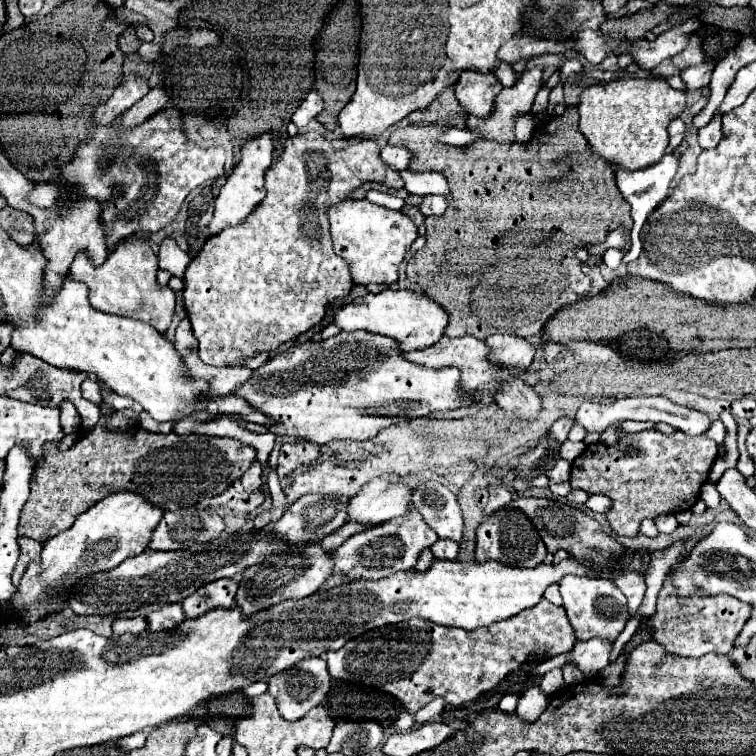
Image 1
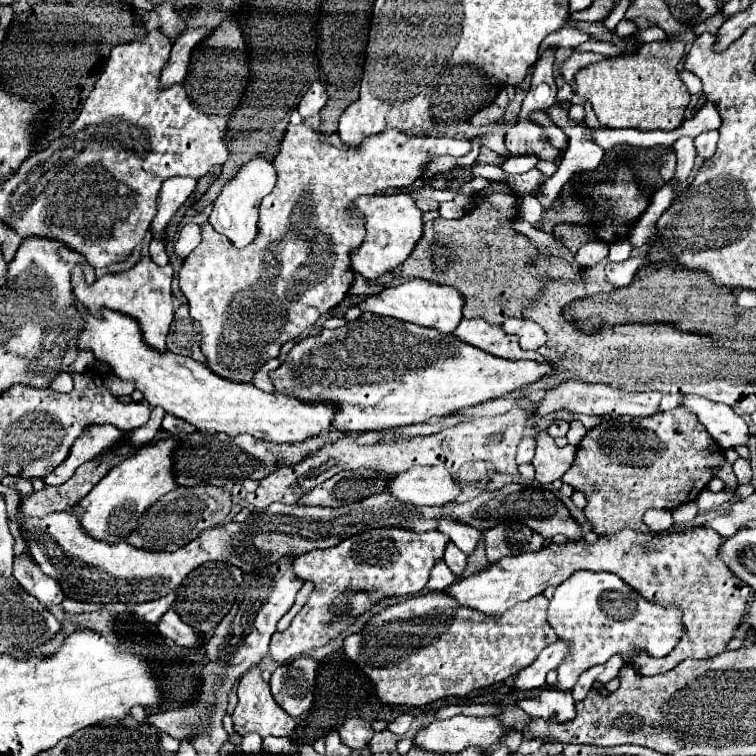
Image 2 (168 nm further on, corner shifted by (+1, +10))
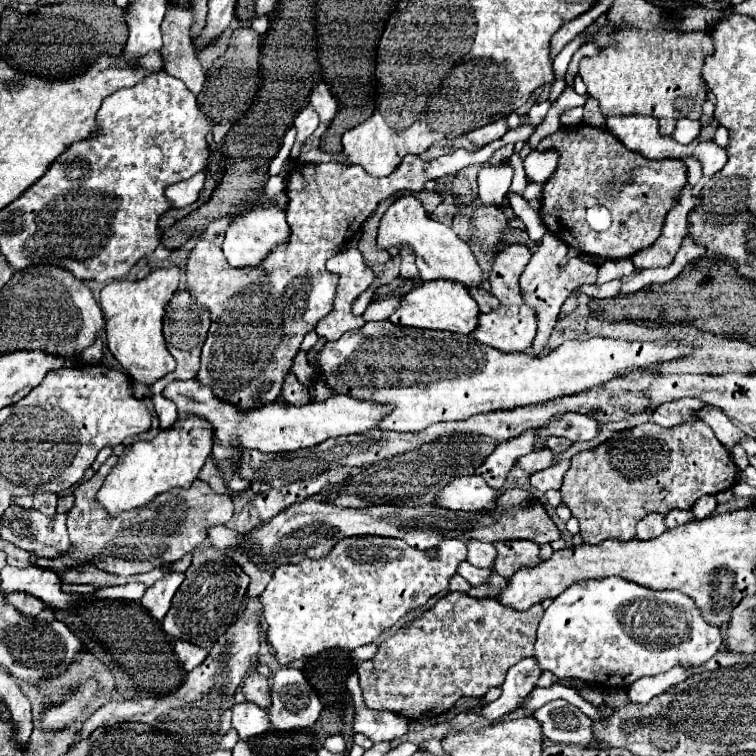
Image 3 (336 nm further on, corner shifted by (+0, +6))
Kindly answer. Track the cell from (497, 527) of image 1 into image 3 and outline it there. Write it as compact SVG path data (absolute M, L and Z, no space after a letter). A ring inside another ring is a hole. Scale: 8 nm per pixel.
M506 540L496 542L494 570L502 578L510 578L522 566L534 566L540 562L540 546L532 540Z

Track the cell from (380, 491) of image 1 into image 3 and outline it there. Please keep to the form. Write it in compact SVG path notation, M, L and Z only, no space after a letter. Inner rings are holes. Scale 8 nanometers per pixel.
M452 476L434 498L434 504L448 510L478 512L492 508L496 492L480 476Z

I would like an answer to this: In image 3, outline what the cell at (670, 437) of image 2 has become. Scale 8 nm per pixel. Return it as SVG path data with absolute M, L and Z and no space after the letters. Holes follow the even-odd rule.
M702 420L682 422L674 428L662 428L658 424L646 422L630 430L616 432L604 444L578 452L572 458L572 466L562 482L562 502L568 504L572 514L580 522L580 534L586 544L600 544L608 538L632 540L636 538L636 524L650 512L668 514L674 508L690 510L694 502L704 494L718 494L736 484L738 468L732 462L728 448L724 448L712 428Z

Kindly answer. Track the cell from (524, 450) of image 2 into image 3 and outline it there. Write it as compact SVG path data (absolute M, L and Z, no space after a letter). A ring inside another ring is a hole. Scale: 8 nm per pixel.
M566 412L562 416L552 418L548 424L538 428L534 450L536 452L544 450L544 440L550 436L566 436L568 440L576 442L576 440L594 438L596 430L598 430L598 424L594 422L594 418L578 414L578 412Z

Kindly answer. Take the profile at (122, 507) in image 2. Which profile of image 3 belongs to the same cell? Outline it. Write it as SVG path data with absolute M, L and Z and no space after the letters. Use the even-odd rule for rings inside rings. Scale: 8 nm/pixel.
M178 416L176 428L162 430L154 440L148 442L138 440L124 450L118 464L112 468L102 488L98 490L96 500L110 516L120 516L122 512L148 504L162 492L172 488L190 488L200 468L204 466L204 460L212 452L212 444L212 428L208 428L204 420L180 420Z

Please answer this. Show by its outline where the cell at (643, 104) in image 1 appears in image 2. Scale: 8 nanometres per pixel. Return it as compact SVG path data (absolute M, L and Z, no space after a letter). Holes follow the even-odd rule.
M683 40L653 42L639 46L633 54L589 64L575 74L577 96L591 102L603 126L635 126L641 132L675 130L683 122L683 112L689 106L689 92L677 70L683 52Z

